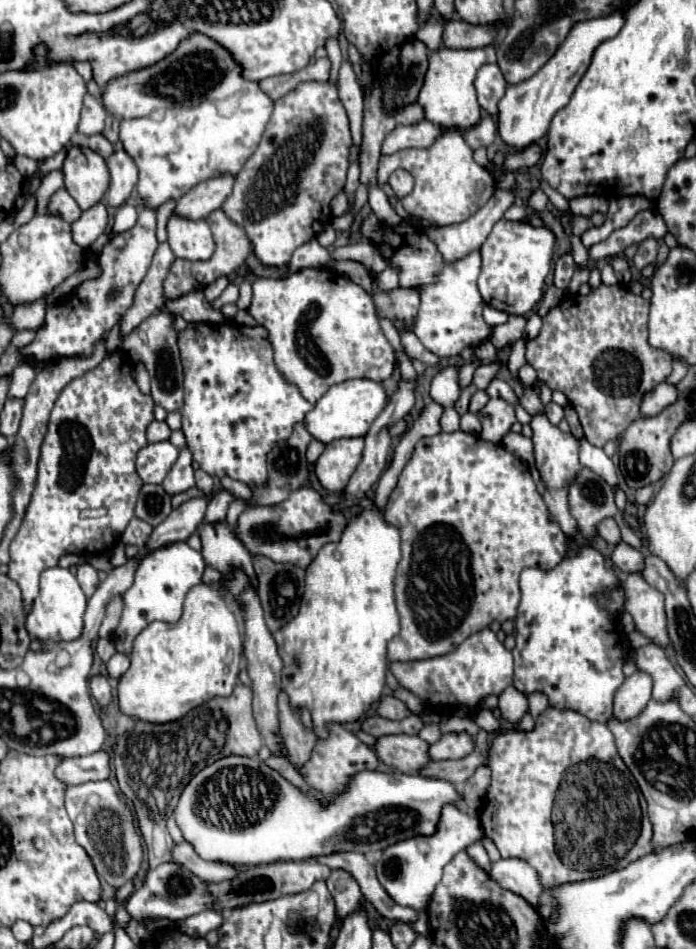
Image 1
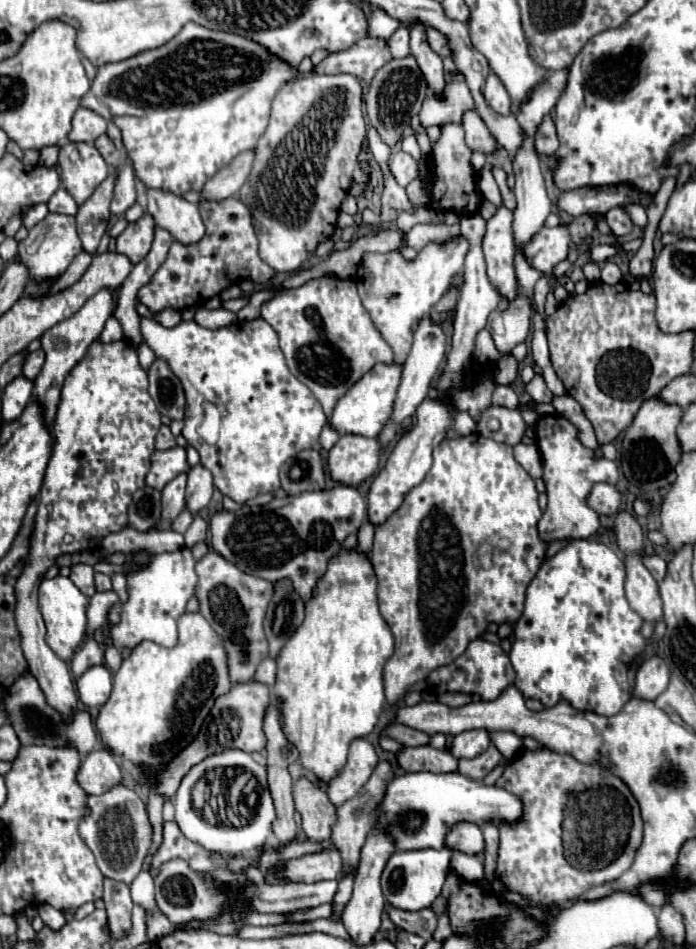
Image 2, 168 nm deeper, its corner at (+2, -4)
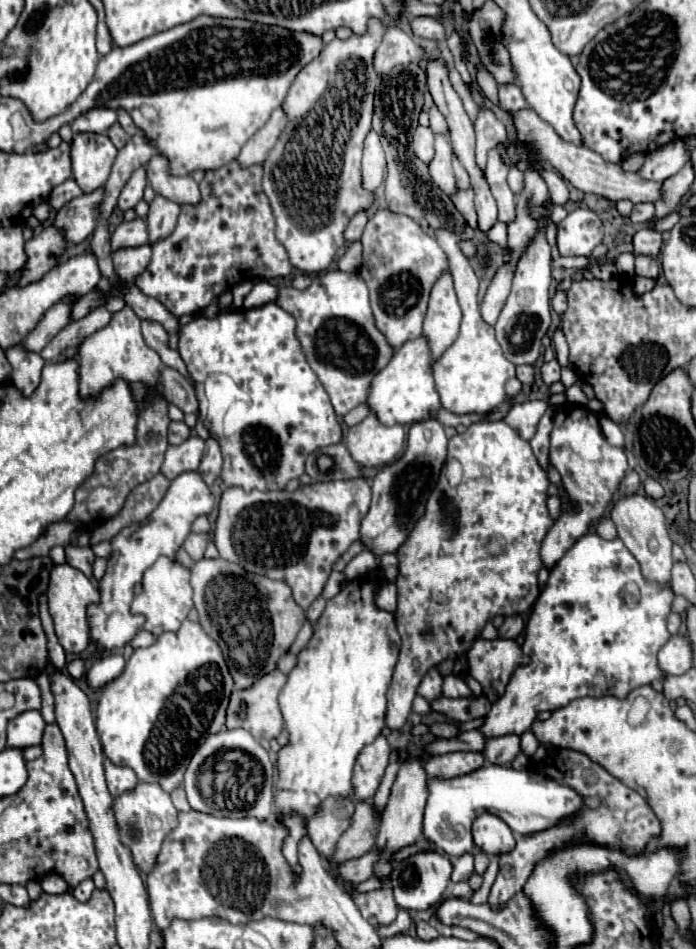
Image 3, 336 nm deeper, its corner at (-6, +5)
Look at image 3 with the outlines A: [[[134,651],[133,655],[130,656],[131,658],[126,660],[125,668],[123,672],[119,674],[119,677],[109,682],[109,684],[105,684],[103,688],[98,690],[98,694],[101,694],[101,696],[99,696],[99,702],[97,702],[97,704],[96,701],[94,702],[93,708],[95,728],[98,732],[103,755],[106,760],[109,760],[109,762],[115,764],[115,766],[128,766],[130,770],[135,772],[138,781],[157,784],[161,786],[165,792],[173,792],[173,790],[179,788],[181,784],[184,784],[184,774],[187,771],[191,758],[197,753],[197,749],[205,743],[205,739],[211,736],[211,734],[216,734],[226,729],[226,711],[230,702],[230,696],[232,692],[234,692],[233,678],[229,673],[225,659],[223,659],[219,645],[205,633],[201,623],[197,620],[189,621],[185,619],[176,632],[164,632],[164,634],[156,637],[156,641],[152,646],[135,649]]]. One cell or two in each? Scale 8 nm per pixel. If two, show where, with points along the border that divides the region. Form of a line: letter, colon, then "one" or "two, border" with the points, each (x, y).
A: one

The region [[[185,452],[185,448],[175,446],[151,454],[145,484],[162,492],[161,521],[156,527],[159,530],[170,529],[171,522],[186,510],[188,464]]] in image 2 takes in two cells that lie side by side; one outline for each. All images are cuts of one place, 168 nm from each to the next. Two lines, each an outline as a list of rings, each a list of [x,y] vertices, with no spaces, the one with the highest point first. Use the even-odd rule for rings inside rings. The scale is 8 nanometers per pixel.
[[[175,446],[168,450],[155,450],[150,457],[146,486],[163,490],[165,485],[180,473],[188,472],[185,448]]]
[[[188,472],[180,473],[161,490],[162,513],[160,525],[156,527],[157,529],[170,529],[171,522],[173,522],[181,512],[186,510],[185,493],[187,479]]]

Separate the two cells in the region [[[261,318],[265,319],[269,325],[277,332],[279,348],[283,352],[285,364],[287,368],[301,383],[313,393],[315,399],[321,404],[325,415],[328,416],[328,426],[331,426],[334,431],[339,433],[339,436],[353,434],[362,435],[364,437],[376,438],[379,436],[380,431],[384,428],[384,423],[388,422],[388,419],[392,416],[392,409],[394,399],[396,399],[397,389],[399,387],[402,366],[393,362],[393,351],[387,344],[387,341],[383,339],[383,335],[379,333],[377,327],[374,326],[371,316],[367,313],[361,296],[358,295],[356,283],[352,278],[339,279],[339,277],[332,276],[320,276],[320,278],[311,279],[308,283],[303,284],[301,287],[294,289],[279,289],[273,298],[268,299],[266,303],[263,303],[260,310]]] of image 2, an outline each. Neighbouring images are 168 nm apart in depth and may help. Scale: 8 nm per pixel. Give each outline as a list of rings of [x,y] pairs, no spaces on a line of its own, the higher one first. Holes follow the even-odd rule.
[[[320,276],[309,280],[301,287],[279,289],[273,298],[262,304],[260,316],[277,332],[279,348],[283,352],[289,371],[313,393],[327,416],[332,415],[337,401],[347,393],[349,387],[373,369],[374,364],[393,363],[393,351],[363,307],[361,296],[358,295],[356,283],[352,278]]]
[[[396,363],[374,364],[373,369],[349,387],[347,393],[337,401],[332,415],[328,416],[328,426],[339,436],[353,434],[376,438],[384,428],[384,423],[392,416],[394,399],[396,399],[402,373],[402,366]]]

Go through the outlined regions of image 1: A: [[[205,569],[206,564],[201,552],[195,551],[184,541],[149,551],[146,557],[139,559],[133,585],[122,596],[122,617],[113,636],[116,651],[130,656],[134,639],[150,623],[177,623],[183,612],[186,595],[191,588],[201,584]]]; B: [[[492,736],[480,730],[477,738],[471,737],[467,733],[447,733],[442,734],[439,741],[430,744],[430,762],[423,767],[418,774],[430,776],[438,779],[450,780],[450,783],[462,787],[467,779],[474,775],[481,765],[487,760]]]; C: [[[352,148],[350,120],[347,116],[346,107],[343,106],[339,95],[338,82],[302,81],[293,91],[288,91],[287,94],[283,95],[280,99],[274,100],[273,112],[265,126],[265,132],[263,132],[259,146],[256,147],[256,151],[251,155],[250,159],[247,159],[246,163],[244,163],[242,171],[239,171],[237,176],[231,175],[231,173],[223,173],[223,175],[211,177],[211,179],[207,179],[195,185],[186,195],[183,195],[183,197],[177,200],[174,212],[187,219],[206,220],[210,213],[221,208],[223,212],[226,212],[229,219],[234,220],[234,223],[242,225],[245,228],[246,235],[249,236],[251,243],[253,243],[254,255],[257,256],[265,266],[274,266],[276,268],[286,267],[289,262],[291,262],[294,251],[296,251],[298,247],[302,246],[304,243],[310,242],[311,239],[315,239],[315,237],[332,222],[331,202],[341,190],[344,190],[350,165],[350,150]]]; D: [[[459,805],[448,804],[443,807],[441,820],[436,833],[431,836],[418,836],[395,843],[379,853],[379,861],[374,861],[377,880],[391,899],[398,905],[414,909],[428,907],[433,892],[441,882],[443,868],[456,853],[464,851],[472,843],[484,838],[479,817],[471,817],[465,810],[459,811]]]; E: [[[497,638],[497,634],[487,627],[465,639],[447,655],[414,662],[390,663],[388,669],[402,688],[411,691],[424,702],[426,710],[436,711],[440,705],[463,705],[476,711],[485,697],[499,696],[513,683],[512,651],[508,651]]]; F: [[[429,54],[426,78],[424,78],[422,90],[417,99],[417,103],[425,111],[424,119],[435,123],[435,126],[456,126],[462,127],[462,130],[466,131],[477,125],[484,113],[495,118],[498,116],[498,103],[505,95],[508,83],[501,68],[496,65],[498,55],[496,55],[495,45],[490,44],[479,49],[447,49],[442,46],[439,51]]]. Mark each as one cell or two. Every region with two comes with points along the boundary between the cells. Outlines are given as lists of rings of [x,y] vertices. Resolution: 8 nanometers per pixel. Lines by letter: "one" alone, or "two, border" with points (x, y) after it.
A: one
B: two, border (475, 739), (472, 750), (462, 758), (430, 760)
C: two, border (236, 176), (232, 190), (222, 202), (221, 207)
D: one
E: one
F: two, border (495, 64), (488, 63), (484, 65), (476, 73), (473, 81), (477, 102), (483, 113)

